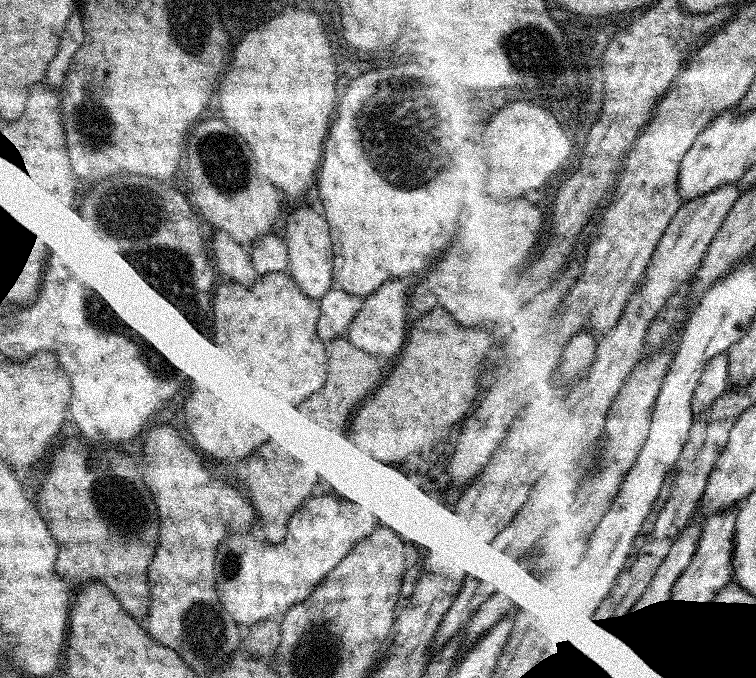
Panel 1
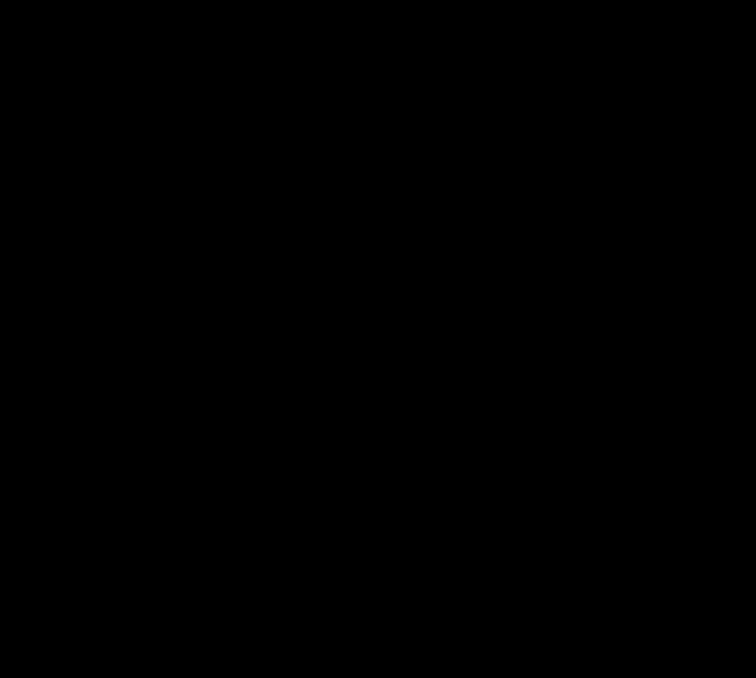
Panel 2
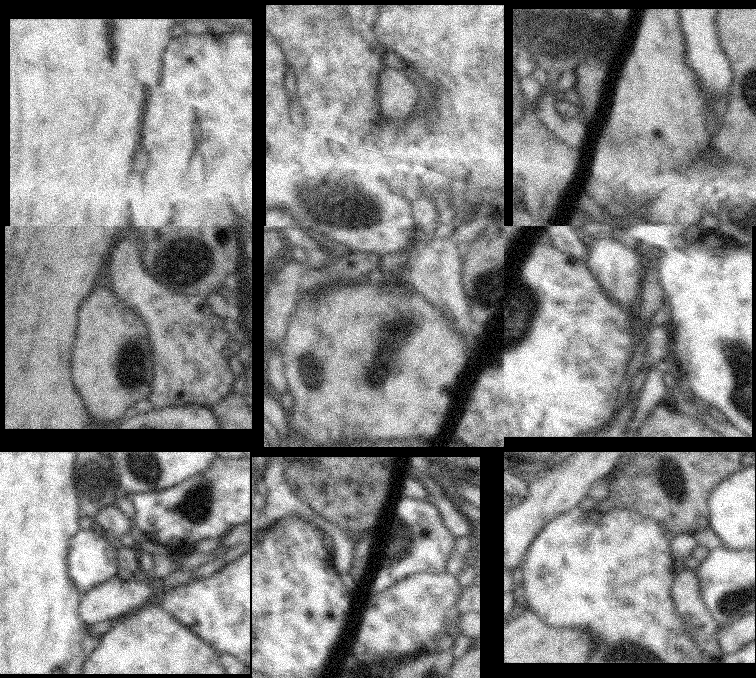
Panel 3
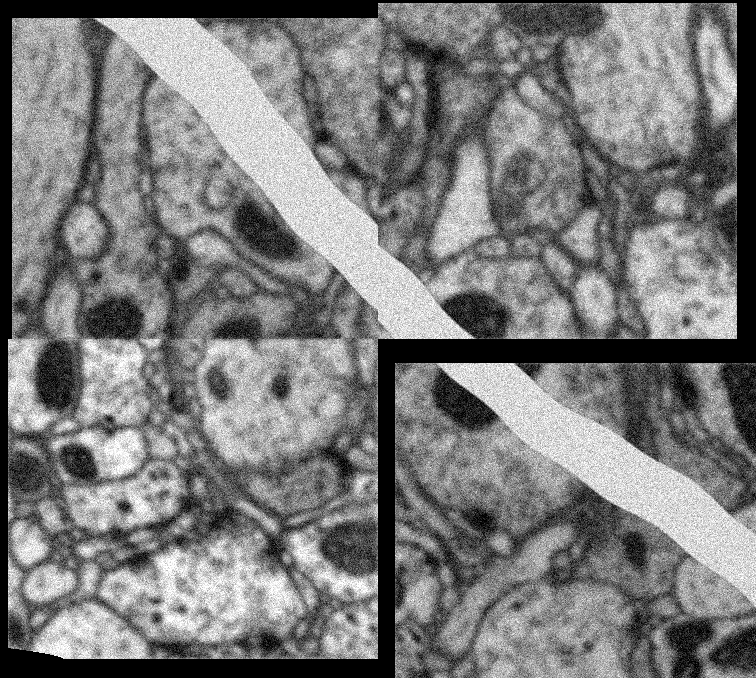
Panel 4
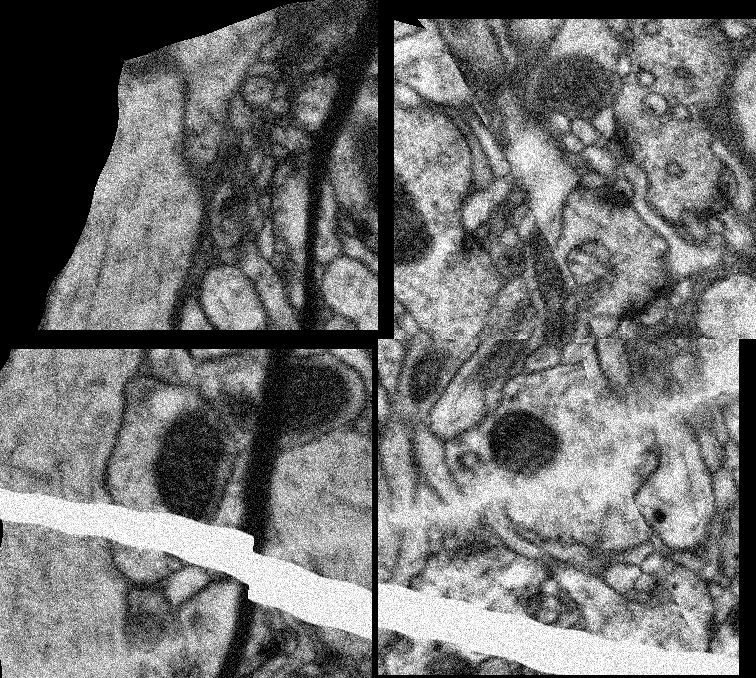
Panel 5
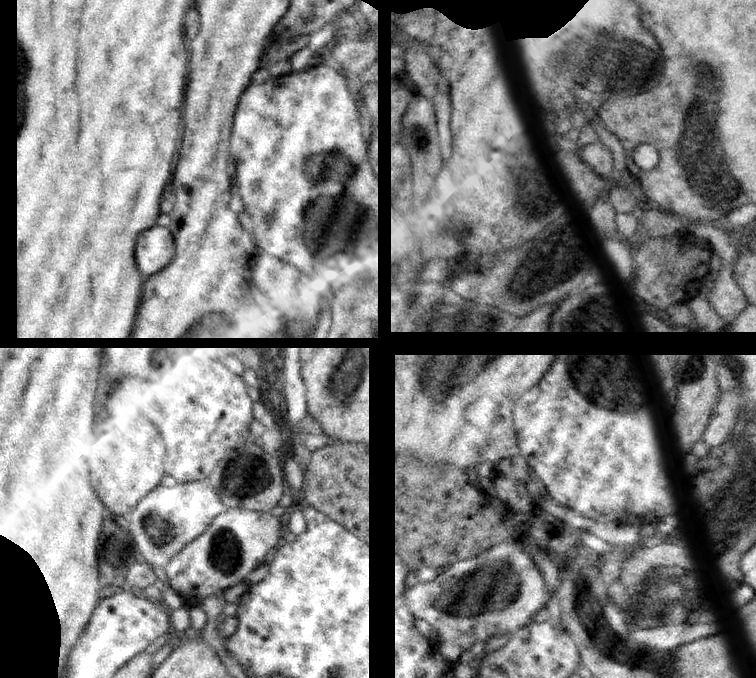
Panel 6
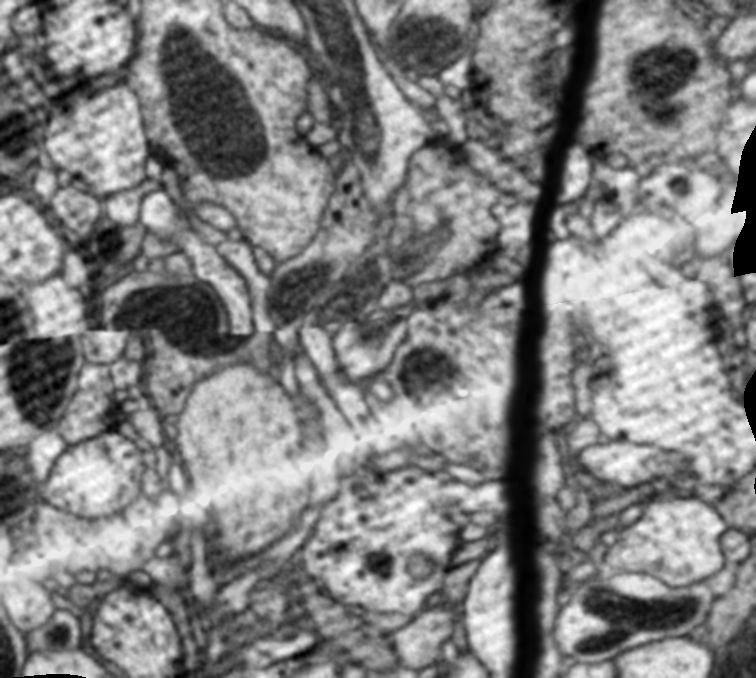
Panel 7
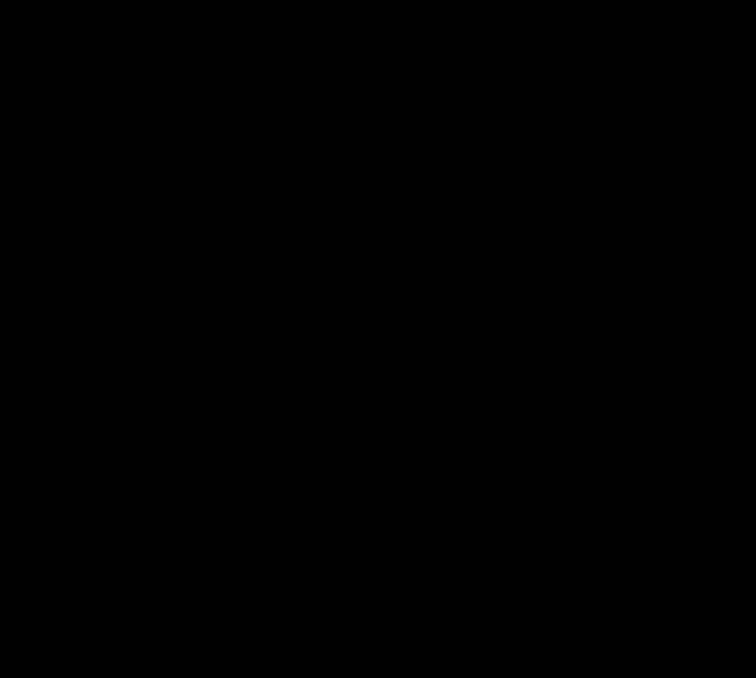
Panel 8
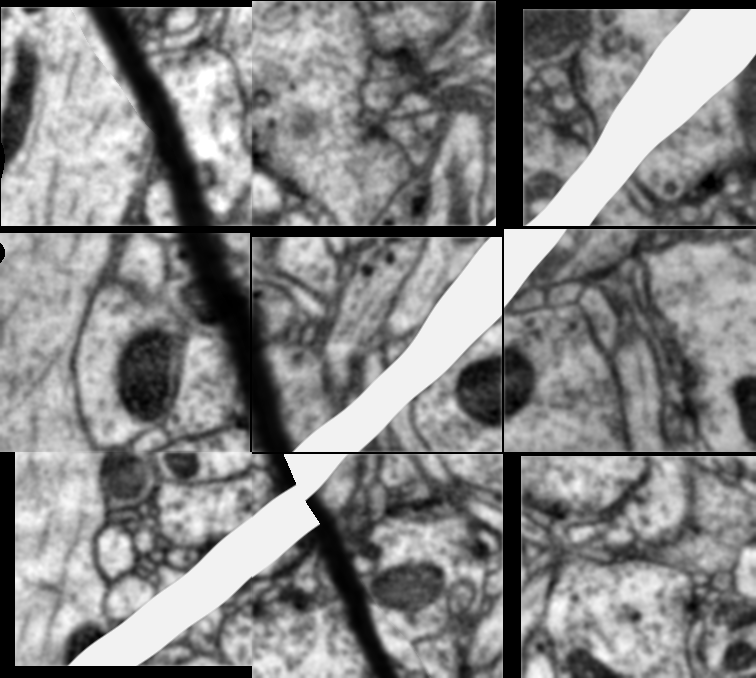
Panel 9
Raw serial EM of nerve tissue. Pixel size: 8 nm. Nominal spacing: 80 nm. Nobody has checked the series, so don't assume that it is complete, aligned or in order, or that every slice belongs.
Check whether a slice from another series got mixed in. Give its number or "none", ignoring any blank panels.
1

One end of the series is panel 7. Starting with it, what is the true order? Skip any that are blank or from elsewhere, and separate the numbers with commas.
7, 5, 9, 4, 3, 6

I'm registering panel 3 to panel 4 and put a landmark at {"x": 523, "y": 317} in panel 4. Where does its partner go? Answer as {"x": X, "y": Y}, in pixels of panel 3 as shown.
{"x": 541, "y": 304}

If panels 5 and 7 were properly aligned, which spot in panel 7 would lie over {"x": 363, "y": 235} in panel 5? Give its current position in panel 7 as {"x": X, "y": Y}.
{"x": 180, "y": 172}

